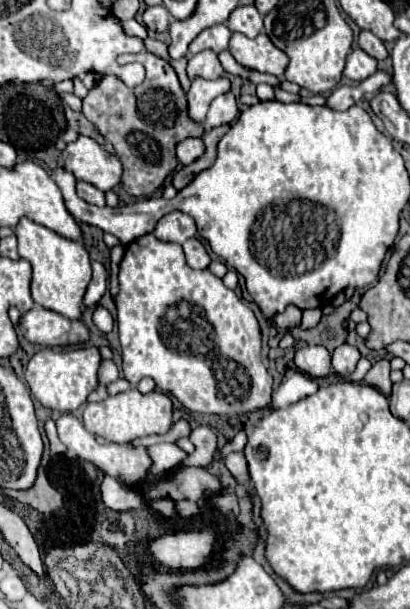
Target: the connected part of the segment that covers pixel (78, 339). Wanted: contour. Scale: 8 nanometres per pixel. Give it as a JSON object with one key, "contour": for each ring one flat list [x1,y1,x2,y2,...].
{"contour":[[41,306,23,314,21,328,29,342,41,346,73,346,89,340,89,330,81,320,69,320]]}

